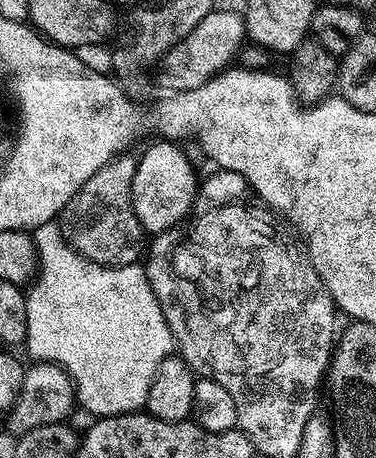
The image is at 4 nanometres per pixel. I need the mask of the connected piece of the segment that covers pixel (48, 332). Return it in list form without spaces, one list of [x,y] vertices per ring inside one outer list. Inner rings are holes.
[[[52,221],[41,225],[33,233],[35,240],[35,253],[37,256],[37,274],[34,276],[33,282],[30,284],[27,296],[27,341],[25,350],[32,356],[32,360],[41,363],[55,363],[58,367],[63,368],[67,375],[75,385],[75,397],[78,406],[84,407],[91,414],[91,417],[102,417],[104,415],[129,415],[139,413],[146,408],[147,398],[149,397],[149,385],[153,385],[153,377],[157,373],[157,369],[161,365],[161,361],[165,361],[176,350],[177,335],[174,330],[165,335],[165,324],[169,319],[151,319],[151,298],[157,294],[156,288],[151,287],[151,283],[147,280],[147,275],[142,271],[139,263],[130,263],[124,267],[102,267],[93,261],[89,261],[83,255],[68,247],[63,235],[59,232],[58,222]]]

